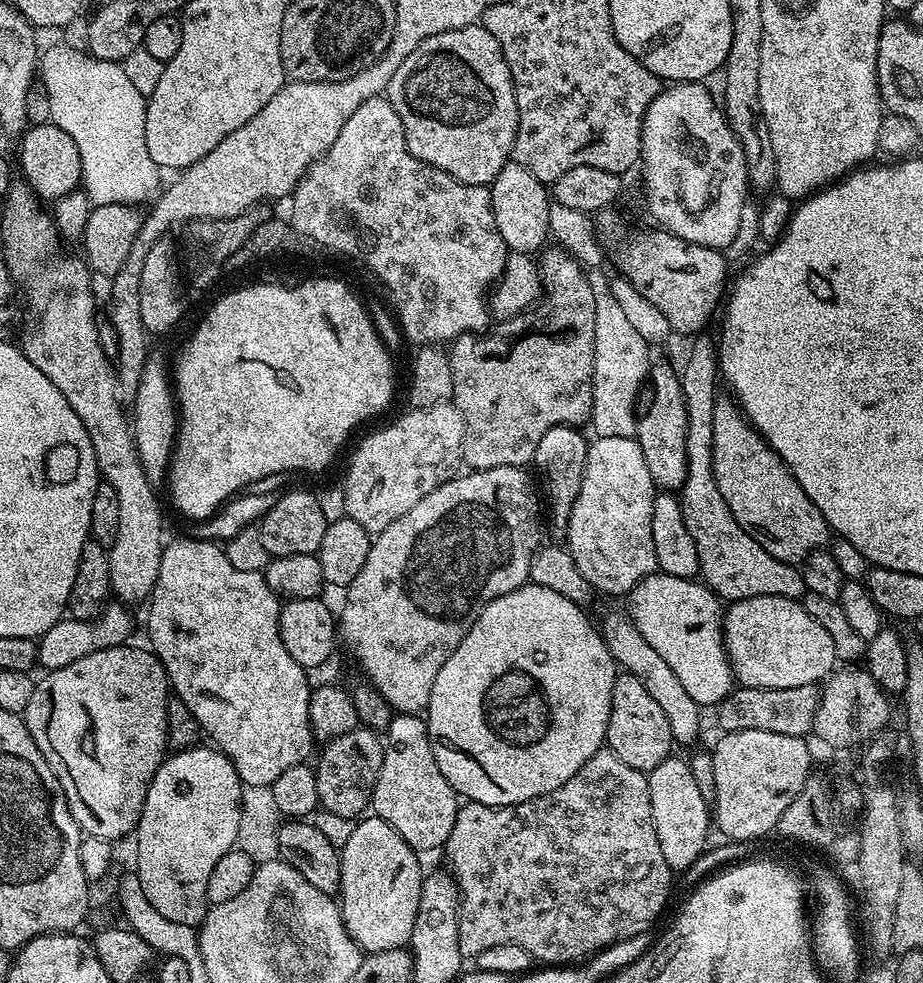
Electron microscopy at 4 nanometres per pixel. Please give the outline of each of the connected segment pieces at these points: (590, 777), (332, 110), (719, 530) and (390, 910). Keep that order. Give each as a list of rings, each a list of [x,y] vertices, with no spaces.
[[[607,746],[595,752],[584,763],[582,770],[574,774],[574,778],[562,782],[562,786],[553,792],[501,808],[471,802],[461,803],[456,810],[454,830],[450,830],[450,838],[444,843],[442,852],[443,855],[448,855],[448,860],[452,863],[451,875],[459,889],[458,946],[464,958],[474,958],[482,954],[482,950],[490,950],[494,946],[513,944],[529,952],[533,961],[545,960],[543,963],[548,966],[568,966],[591,957],[619,940],[649,931],[653,927],[651,924],[663,914],[664,907],[668,904],[668,895],[672,892],[674,870],[666,862],[662,846],[658,842],[650,806],[648,777],[645,773],[634,770],[634,766],[626,766],[626,762],[622,762],[622,758],[618,758],[618,754],[614,754]]]
[[[388,54],[382,55],[366,70],[356,74],[354,78],[346,78],[338,82],[302,82],[297,80],[285,83],[284,87],[279,88],[274,94],[274,98],[270,98],[270,102],[266,102],[266,106],[262,106],[262,110],[258,110],[258,114],[254,114],[254,118],[250,118],[250,122],[238,126],[238,130],[234,130],[229,136],[222,138],[222,142],[218,142],[218,146],[214,146],[214,150],[210,150],[210,154],[206,154],[204,159],[183,169],[177,175],[180,177],[168,189],[165,187],[155,197],[156,205],[149,210],[148,216],[146,212],[138,234],[134,238],[134,246],[130,246],[130,258],[126,258],[122,270],[118,270],[118,274],[111,277],[110,280],[112,301],[108,304],[108,320],[112,323],[113,330],[116,331],[116,356],[120,359],[118,362],[115,361],[114,371],[119,395],[125,401],[132,402],[134,400],[139,383],[142,381],[147,354],[150,351],[150,344],[148,344],[150,333],[142,322],[142,294],[140,293],[144,259],[150,254],[150,246],[168,234],[175,224],[184,226],[189,221],[196,220],[234,220],[243,217],[245,215],[243,212],[247,208],[252,208],[255,204],[262,203],[263,200],[280,200],[283,196],[284,199],[291,197],[296,190],[296,183],[304,177],[308,167],[315,160],[324,156],[326,150],[330,150],[330,146],[334,146],[334,138],[338,138],[338,134],[342,134],[342,126],[346,126],[346,118],[350,118],[350,114],[354,114],[354,110],[358,110],[358,106],[362,106],[362,102],[387,93],[388,84],[392,80],[394,71],[394,60],[391,60],[390,57],[391,55]]]
[[[696,458],[689,459],[688,480],[684,483],[679,501],[682,506],[682,514],[686,518],[686,526],[690,530],[690,538],[694,538],[694,542],[698,546],[700,576],[703,583],[709,585],[712,591],[718,594],[721,601],[731,602],[742,598],[754,598],[761,594],[785,596],[791,600],[801,599],[801,569],[797,565],[787,564],[772,557],[770,553],[763,551],[760,545],[755,544],[754,538],[750,534],[746,534],[746,530],[742,530],[742,526],[736,523],[734,514],[728,512],[726,502],[720,497],[720,491],[707,463],[699,464]]]
[[[379,815],[361,819],[356,829],[344,840],[340,854],[340,890],[338,907],[348,933],[365,953],[394,950],[409,943],[410,929],[414,926],[418,889],[422,883],[420,860],[415,848],[404,841]]]

